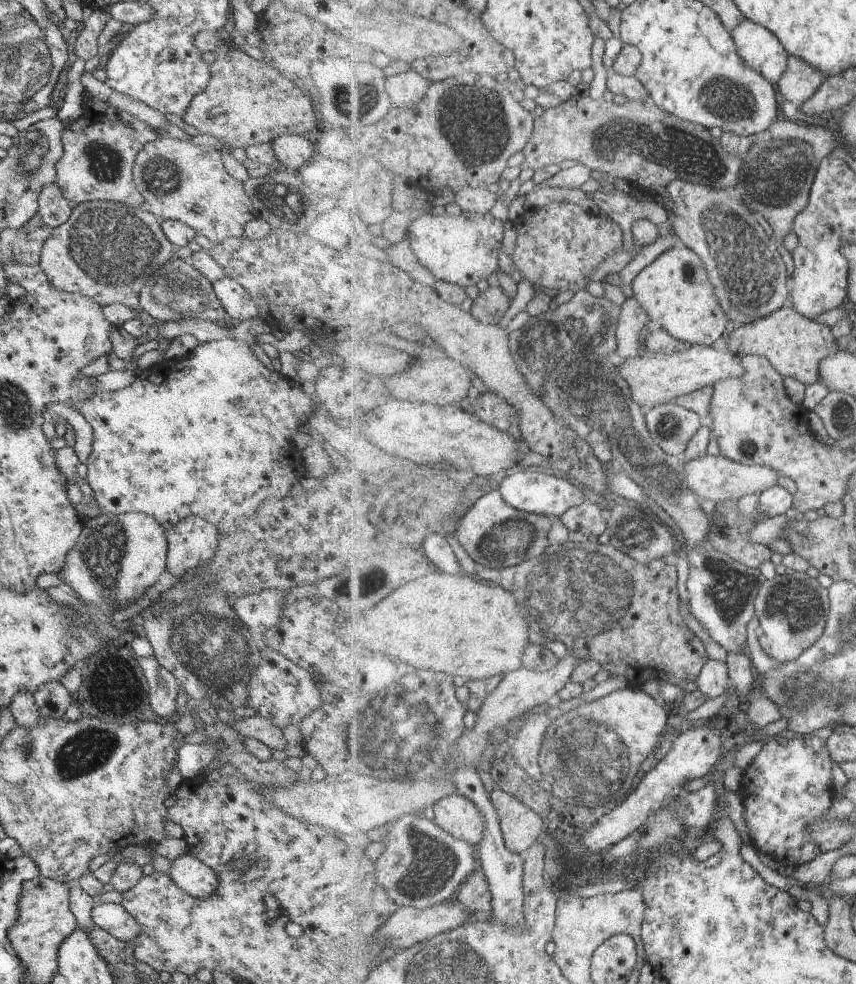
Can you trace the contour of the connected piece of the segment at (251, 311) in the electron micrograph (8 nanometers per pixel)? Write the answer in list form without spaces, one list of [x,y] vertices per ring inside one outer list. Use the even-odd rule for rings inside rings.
[[[224,276],[212,283],[211,286],[232,323],[259,315],[258,308],[247,291],[234,280]]]

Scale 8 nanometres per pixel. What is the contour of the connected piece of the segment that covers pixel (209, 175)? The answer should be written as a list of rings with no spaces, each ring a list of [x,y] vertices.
[[[174,138],[155,139],[146,142],[135,155],[132,166],[132,181],[136,191],[144,200],[143,205],[158,220],[171,219],[181,221],[194,230],[194,234],[205,236],[213,245],[225,238],[243,236],[243,226],[257,216],[251,201],[243,191],[242,182],[225,172],[219,150],[209,146],[197,146],[191,142],[179,142]]]

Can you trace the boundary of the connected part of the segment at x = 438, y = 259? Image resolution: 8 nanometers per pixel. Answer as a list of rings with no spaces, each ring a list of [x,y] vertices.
[[[491,211],[473,214],[431,214],[421,216],[411,224],[409,232],[413,254],[437,281],[453,282],[461,286],[473,286],[499,272],[499,264],[511,264],[512,257],[503,256],[505,224]]]

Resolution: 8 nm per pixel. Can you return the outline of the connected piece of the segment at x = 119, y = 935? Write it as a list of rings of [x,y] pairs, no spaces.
[[[98,903],[90,910],[93,922],[120,941],[132,941],[140,934],[138,922],[114,903]]]

